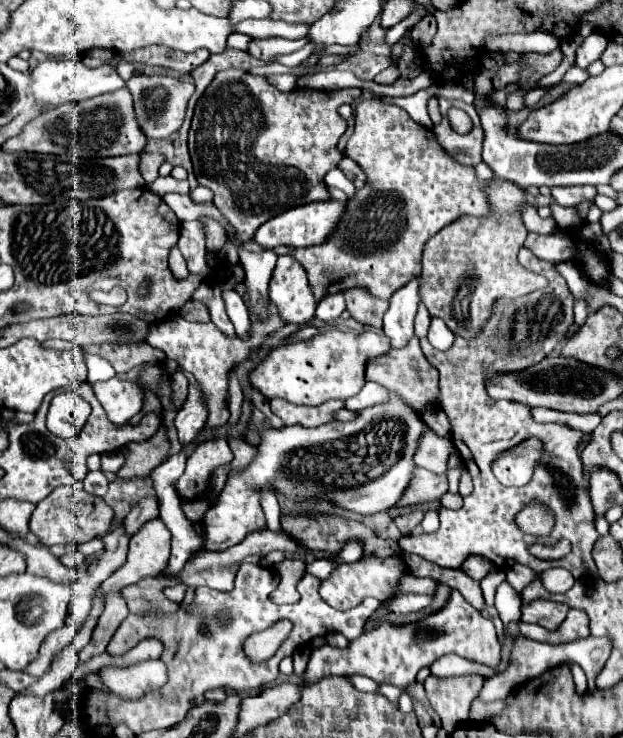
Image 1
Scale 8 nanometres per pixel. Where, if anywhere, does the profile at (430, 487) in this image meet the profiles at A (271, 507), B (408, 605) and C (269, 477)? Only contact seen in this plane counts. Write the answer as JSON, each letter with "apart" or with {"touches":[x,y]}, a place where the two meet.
{"A":"apart","B":"apart","C":{"touches":[407,486]}}

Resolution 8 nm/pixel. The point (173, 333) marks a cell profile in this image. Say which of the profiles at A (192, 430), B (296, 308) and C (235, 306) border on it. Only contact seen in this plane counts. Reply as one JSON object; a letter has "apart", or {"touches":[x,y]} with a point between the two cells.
{"A":{"touches":[203,398]},"B":{"touches":[278,310]},"C":{"touches":[248,330]}}

